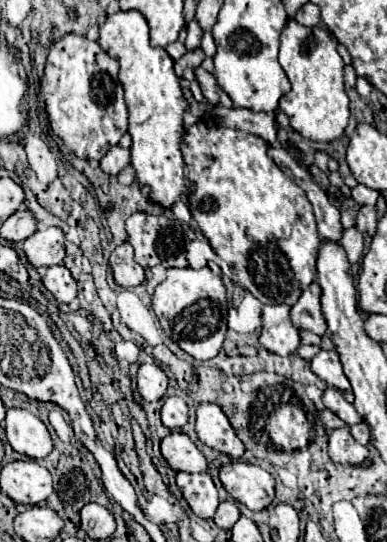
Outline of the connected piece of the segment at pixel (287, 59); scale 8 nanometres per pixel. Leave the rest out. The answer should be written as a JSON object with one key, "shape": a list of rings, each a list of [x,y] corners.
{"shape":[[[288,20],[280,36],[280,64],[292,84],[292,90],[280,98],[280,110],[290,118],[290,126],[314,142],[340,138],[348,126],[350,100],[344,90],[344,62],[328,32],[322,26],[306,28]]]}

